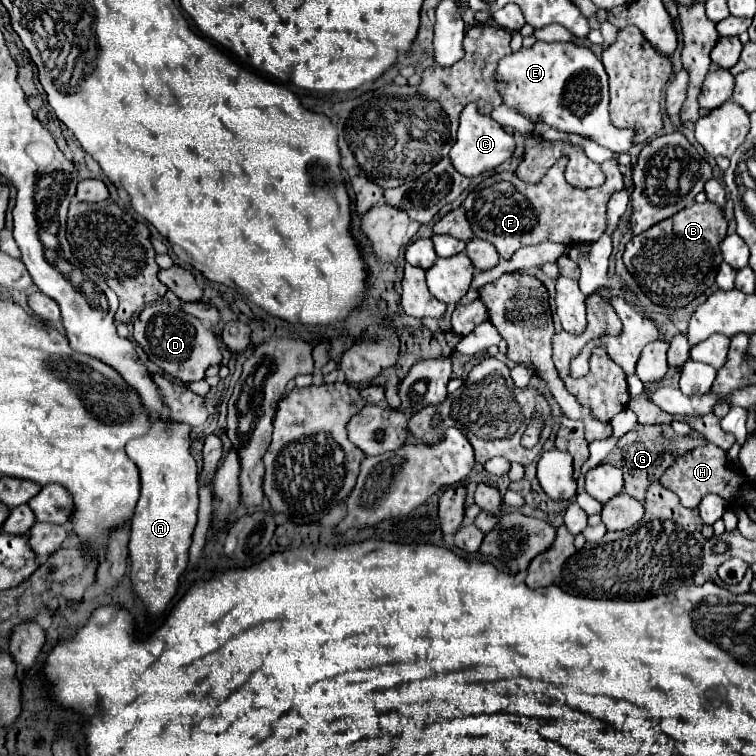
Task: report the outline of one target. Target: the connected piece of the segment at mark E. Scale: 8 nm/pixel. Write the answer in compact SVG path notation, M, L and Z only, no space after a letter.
M544 43L522 47L498 61L496 89L502 101L532 123L546 123L562 133L578 133L592 141L626 153L634 145L634 129L616 129L608 119L608 75L602 61L584 45Z

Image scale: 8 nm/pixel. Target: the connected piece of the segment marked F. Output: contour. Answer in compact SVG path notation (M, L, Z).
M560 157L540 183L524 183L512 171L496 173L484 179L474 191L468 193L462 207L476 237L492 243L502 259L525 245L552 242L565 245L594 243L606 229L606 203L612 193L624 189L622 173L616 161L602 165L606 183L596 189L576 189L566 183L564 169L568 157Z

